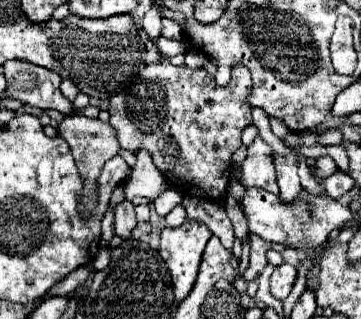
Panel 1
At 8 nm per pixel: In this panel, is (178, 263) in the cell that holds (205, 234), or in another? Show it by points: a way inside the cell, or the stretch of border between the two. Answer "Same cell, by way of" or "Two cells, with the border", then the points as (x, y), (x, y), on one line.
Same cell, by way of (197, 247), (177, 262)

